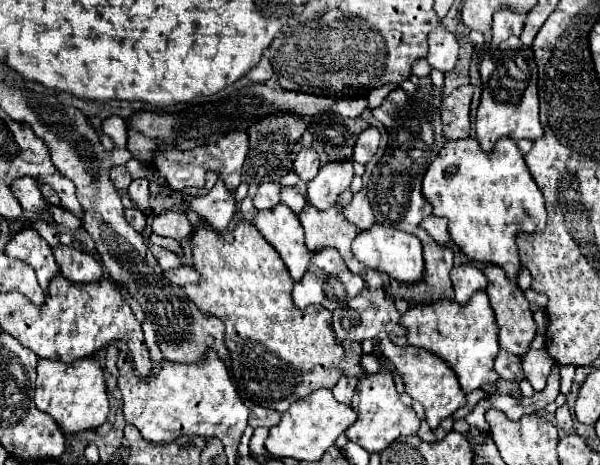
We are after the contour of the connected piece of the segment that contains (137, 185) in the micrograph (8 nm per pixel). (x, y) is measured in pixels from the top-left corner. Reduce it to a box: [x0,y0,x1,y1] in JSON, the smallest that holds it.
[128,178,154,214]

